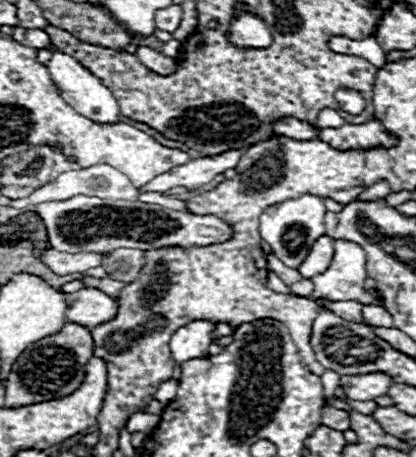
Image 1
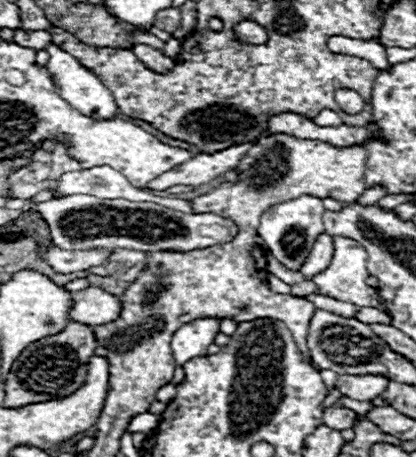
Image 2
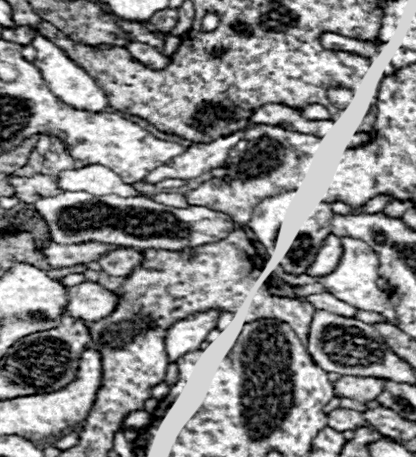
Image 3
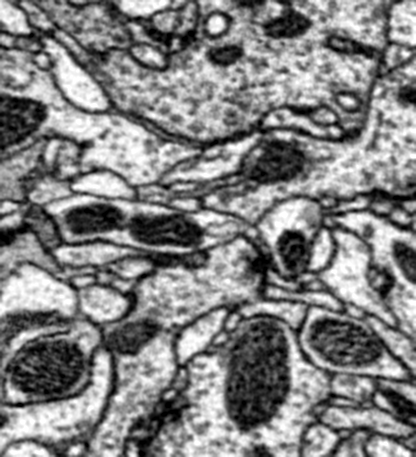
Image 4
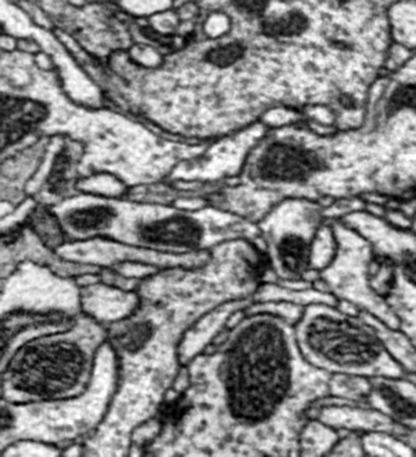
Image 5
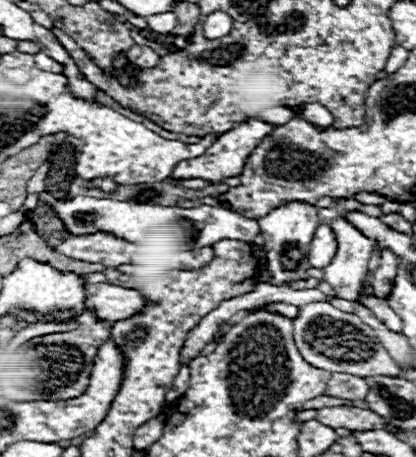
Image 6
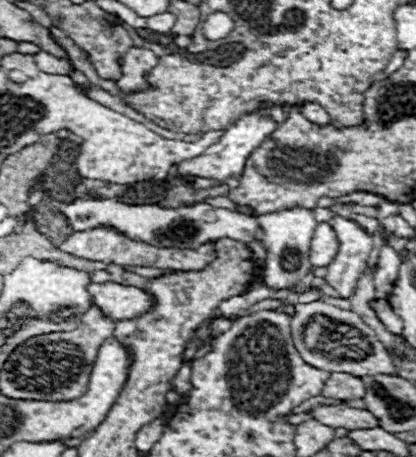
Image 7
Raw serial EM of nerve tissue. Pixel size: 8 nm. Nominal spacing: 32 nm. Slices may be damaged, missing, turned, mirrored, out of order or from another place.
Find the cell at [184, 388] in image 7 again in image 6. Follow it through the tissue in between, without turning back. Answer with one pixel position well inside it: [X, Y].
[181, 385]

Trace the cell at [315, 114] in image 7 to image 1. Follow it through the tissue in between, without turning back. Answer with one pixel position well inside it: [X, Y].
[329, 118]

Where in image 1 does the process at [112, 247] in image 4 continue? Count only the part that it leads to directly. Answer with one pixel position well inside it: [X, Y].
[59, 263]

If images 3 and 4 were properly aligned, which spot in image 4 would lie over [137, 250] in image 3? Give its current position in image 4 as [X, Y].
[146, 254]

